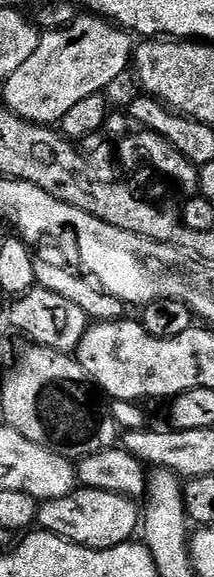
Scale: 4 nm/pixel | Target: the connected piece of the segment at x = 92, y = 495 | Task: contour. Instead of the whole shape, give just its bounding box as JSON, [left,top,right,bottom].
[36,487,139,551]

